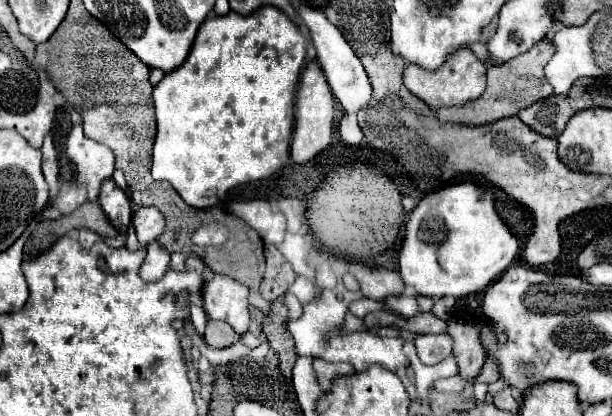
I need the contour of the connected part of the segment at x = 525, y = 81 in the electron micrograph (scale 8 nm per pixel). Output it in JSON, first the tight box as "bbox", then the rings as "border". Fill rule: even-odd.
{"bbox":[438,36,556,124],"border":[[[544,36],[540,40],[540,44],[536,44],[526,54],[522,54],[510,62],[498,64],[498,66],[488,66],[488,70],[486,70],[488,84],[486,84],[484,94],[480,98],[472,100],[472,104],[464,104],[462,108],[440,108],[438,110],[440,122],[488,124],[488,122],[496,122],[506,116],[516,116],[520,110],[528,108],[530,104],[554,94],[552,86],[548,84],[548,78],[544,76],[544,64],[548,64],[554,50],[556,50],[554,44]]]}

